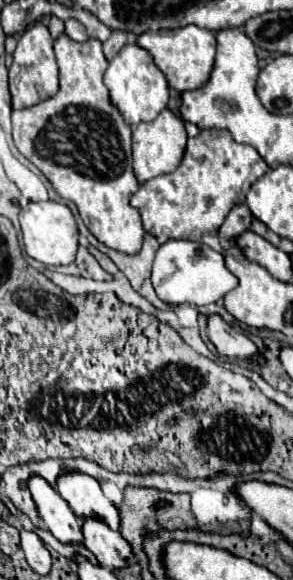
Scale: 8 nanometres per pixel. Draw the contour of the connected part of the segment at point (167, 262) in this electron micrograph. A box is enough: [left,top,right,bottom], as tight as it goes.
[152,239,238,305]

